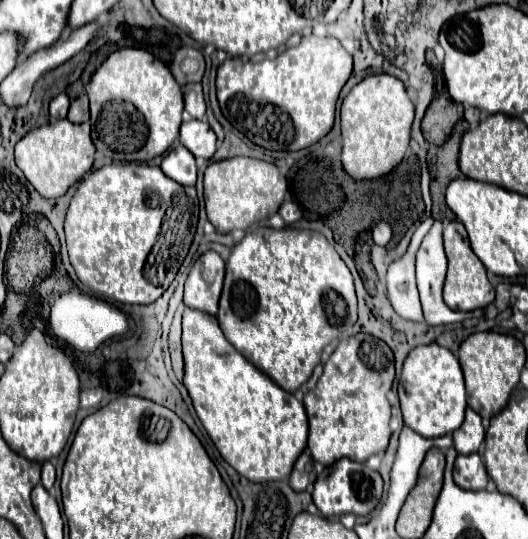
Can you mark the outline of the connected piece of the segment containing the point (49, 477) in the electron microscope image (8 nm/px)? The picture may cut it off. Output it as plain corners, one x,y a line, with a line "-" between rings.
43,462
43,472
41,472
41,482
47,490
51,490
51,486
55,484
55,468
51,462

